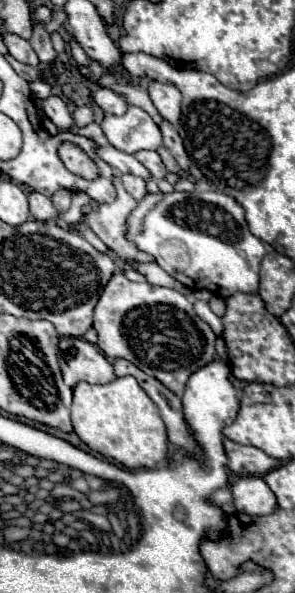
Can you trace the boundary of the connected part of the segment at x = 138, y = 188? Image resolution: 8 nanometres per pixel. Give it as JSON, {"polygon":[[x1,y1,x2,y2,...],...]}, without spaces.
{"polygon":[[123,174,121,180,123,180,123,184,125,184,125,190,127,190,135,200,141,200,141,198,147,194,145,180,143,180,143,178,133,176,133,174]]}

